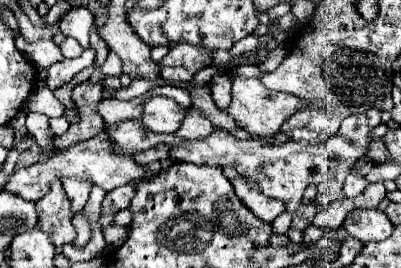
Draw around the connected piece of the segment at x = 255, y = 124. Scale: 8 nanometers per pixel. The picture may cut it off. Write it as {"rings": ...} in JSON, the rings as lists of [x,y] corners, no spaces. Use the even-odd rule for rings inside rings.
{"rings":[[[234,76],[232,78],[232,102],[226,108],[226,112],[236,120],[236,126],[244,128],[248,134],[254,134],[254,136],[274,136],[280,130],[282,122],[288,120],[292,114],[296,114],[303,107],[321,112],[328,110],[328,104],[322,102],[322,100],[310,100],[310,98],[296,96],[296,94],[274,92],[274,90],[268,90],[256,78],[248,80],[248,78],[242,78],[242,76]]]}

